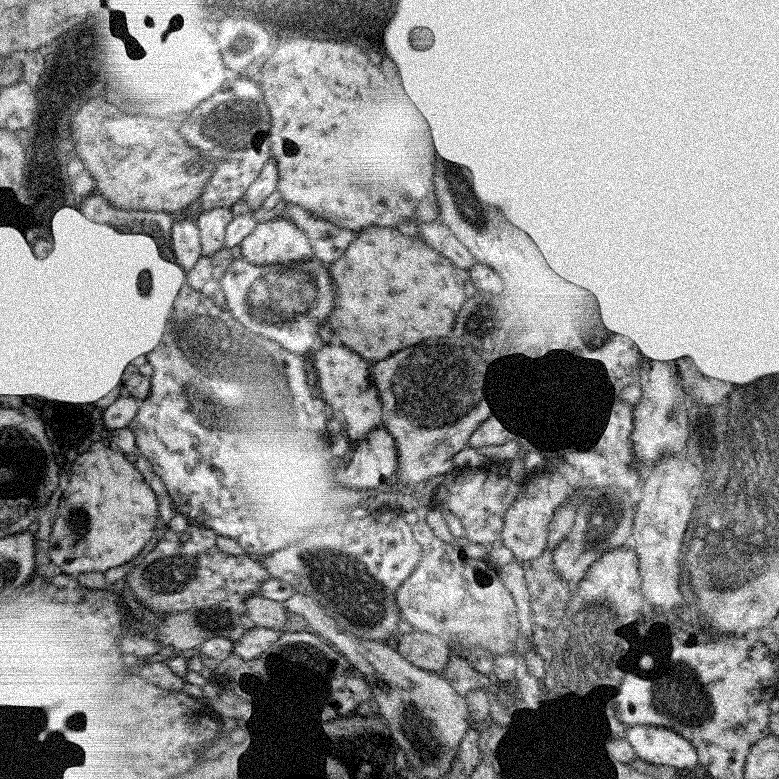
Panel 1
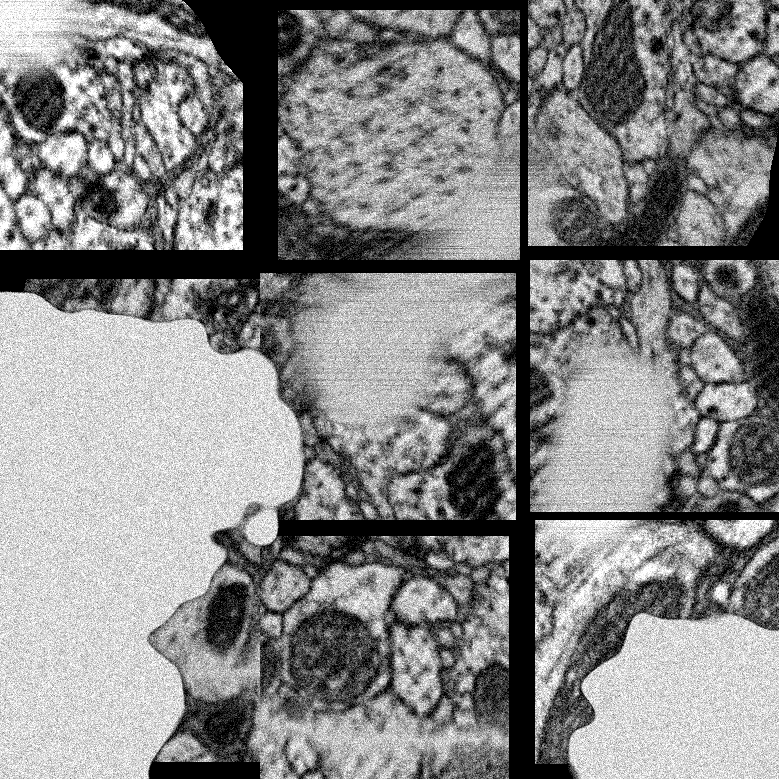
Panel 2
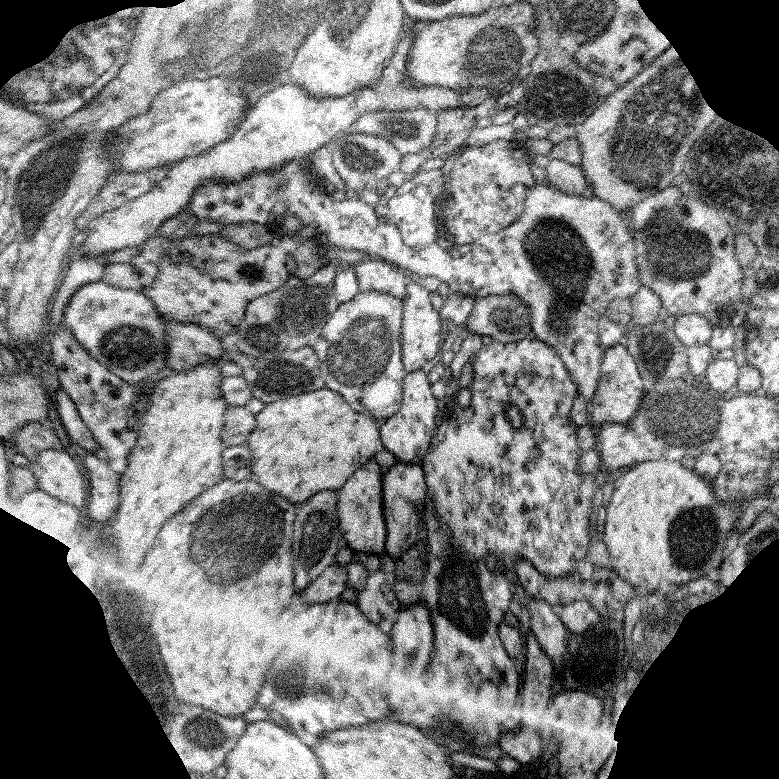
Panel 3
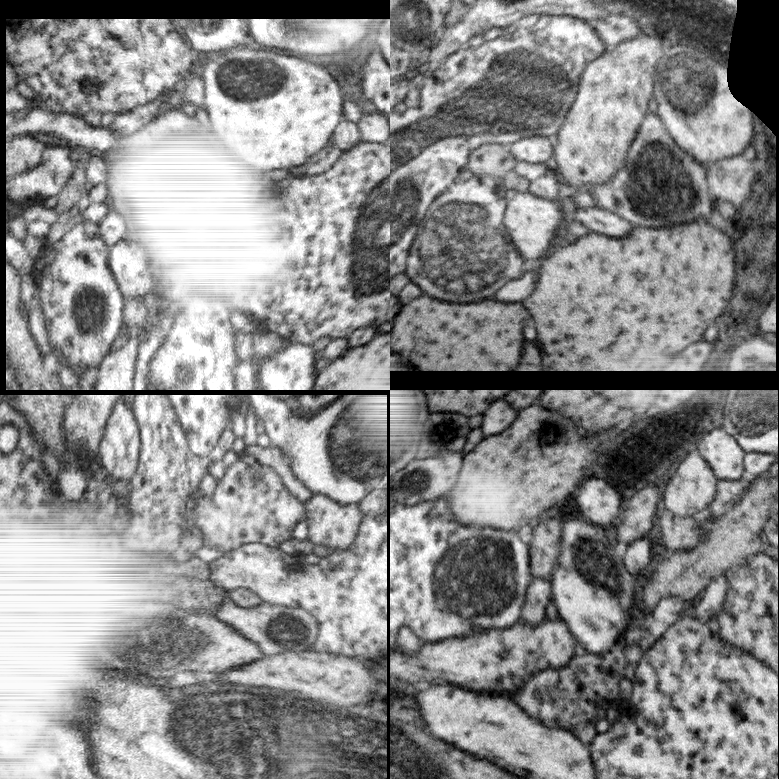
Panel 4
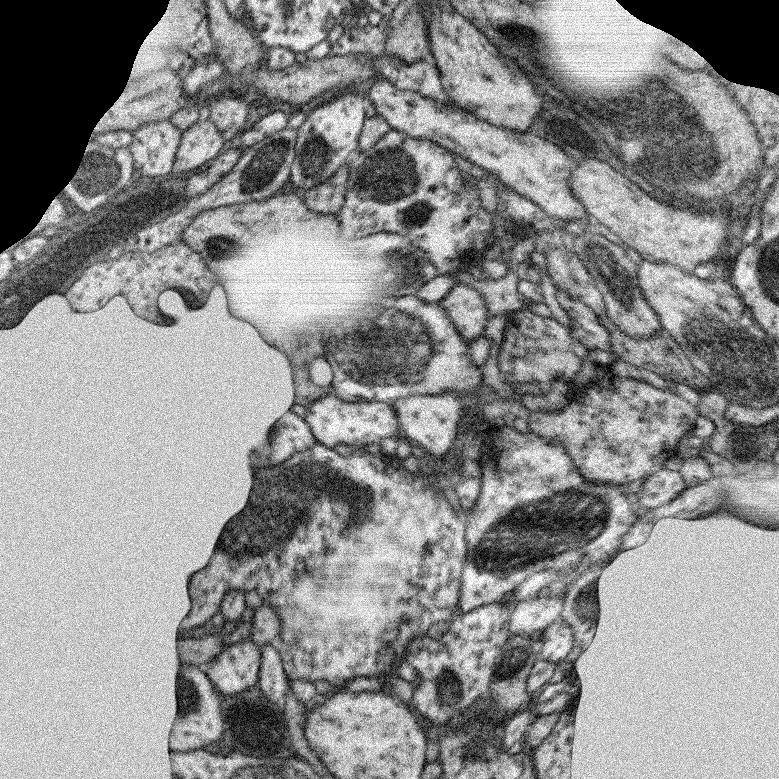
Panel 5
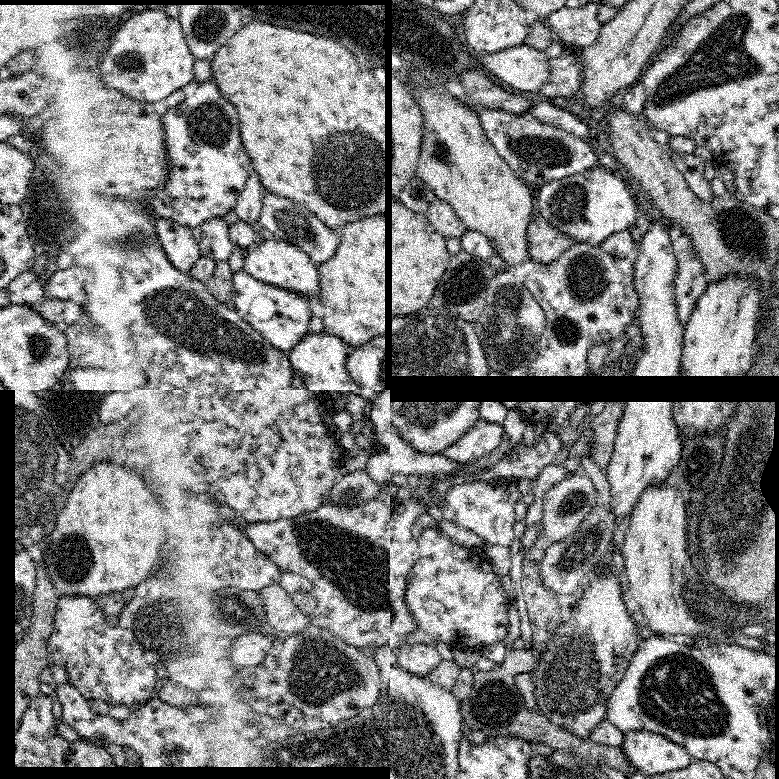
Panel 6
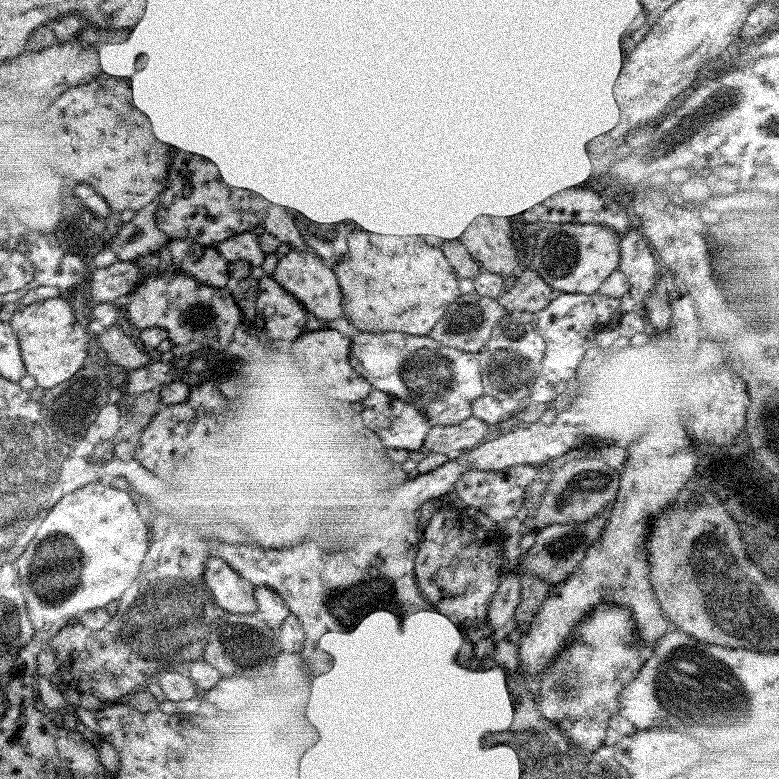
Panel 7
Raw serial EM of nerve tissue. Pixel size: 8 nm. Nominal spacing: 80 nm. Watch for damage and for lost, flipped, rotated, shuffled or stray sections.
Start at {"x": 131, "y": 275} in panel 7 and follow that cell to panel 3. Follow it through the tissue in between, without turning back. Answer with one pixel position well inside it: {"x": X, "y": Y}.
{"x": 524, "y": 745}

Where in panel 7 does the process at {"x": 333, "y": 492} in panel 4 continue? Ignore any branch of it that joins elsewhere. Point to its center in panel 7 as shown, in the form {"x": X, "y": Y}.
{"x": 440, "y": 380}

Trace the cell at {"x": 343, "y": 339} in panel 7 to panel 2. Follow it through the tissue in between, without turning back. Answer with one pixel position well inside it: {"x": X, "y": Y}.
{"x": 416, "y": 671}

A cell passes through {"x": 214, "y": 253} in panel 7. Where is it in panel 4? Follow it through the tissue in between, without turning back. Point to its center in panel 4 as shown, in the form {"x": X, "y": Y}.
{"x": 538, "y": 150}

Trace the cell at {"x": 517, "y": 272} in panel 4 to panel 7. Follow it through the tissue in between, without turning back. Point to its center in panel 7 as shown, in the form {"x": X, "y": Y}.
{"x": 286, "y": 319}

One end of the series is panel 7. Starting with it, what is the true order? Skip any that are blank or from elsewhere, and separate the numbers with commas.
7, 3, 6, 5, 1, 2, 4

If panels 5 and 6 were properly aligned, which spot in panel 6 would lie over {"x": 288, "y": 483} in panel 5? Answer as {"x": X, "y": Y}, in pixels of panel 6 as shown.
{"x": 235, "y": 341}

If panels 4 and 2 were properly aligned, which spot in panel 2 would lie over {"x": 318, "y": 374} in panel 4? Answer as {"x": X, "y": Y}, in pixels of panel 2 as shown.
{"x": 429, "y": 624}

